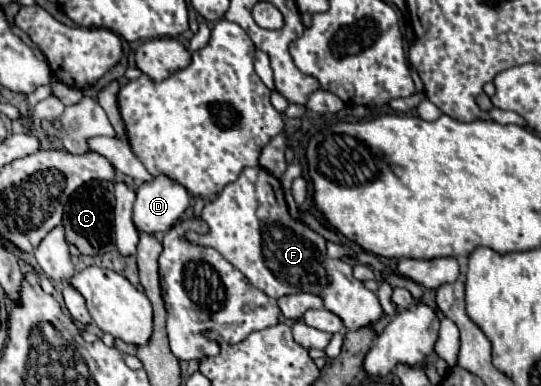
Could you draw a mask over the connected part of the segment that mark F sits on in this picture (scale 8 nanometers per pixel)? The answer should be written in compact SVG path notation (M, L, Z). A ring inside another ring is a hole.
M260 166L244 168L236 182L228 184L214 202L204 206L200 218L208 224L208 234L194 236L194 240L220 250L266 296L278 300L298 292L320 294L324 308L334 312L348 330L372 326L382 318L378 296L352 276L352 264L328 258L326 240L290 216L282 186L268 170ZM260 208L268 210L264 222L258 218Z

